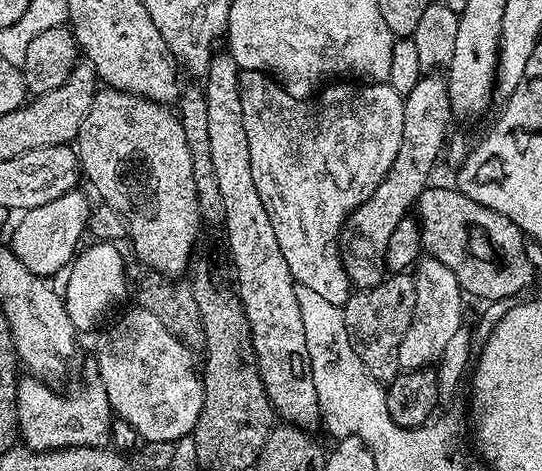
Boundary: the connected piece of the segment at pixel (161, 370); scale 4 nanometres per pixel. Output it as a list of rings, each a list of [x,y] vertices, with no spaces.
[[[133,307],[130,313],[125,313],[109,330],[105,333],[105,338],[97,345],[97,373],[102,387],[107,391],[107,399],[109,400],[109,408],[118,418],[122,417],[135,432],[142,438],[142,442],[148,443],[154,441],[155,443],[174,443],[180,437],[188,438],[193,432],[195,423],[199,419],[199,411],[203,411],[203,399],[205,398],[205,386],[202,378],[199,376],[199,369],[193,366],[193,358],[195,353],[188,348],[180,339],[175,335],[171,335],[171,332],[167,331],[167,328],[163,327],[163,323],[159,321],[152,313],[140,307]]]

